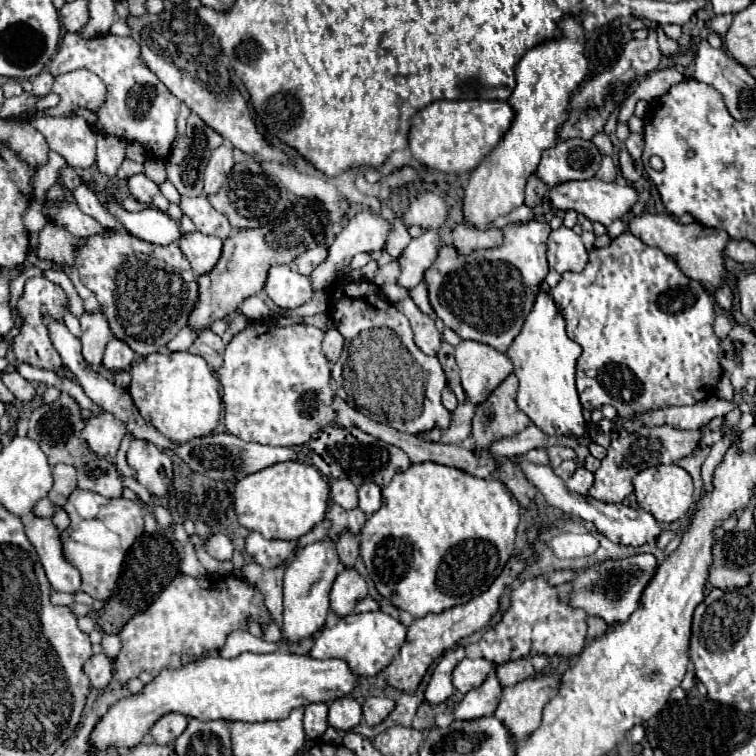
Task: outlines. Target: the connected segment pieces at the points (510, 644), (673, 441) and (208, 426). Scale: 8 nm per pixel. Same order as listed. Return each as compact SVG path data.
M544 577L524 581L518 589L512 591L512 605L502 617L502 621L488 629L480 639L480 649L484 657L496 665L528 657L532 649L544 655L560 655L576 659L586 641L586 613L568 607L566 597L572 591L568 583L550 587Z
M660 425L660 427L642 427L642 431L634 431L628 437L614 439L608 449L608 455L602 459L600 469L594 473L594 483L588 489L588 497L602 503L622 503L634 491L632 489L634 475L638 475L648 467L662 463L676 463L678 459L690 455L698 445L700 437L702 433L698 429L678 431L670 425Z
M150 353L132 365L128 393L142 417L174 443L210 435L220 419L220 381L200 355L192 353Z

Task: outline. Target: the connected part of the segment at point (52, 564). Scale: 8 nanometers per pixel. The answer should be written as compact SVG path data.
M32 515L30 521L26 521L26 535L42 561L50 587L54 591L62 591L70 595L78 593L80 575L74 567L70 567L70 563L66 563L62 555L60 531L54 527L52 519L42 519Z

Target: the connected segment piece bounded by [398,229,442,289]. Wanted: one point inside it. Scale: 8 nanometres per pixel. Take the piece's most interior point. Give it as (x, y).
(422, 252)

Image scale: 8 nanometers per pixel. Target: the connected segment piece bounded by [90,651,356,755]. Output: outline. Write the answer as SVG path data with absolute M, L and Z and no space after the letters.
M242 653L234 659L220 655L202 657L180 669L162 669L138 695L112 703L90 733L90 755L118 747L136 747L150 727L166 713L182 713L200 721L268 721L286 719L290 709L310 703L328 703L344 697L356 685L356 677L340 659L314 659L296 653Z

